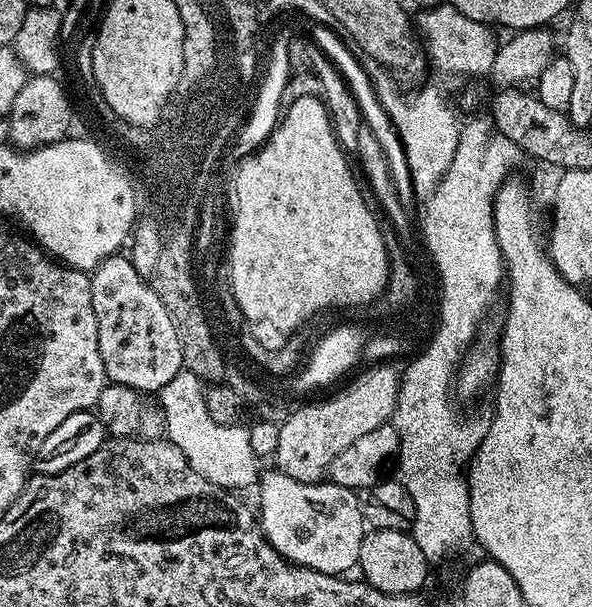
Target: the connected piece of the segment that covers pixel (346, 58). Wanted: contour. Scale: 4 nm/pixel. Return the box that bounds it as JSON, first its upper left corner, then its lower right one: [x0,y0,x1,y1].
[311,24,414,204]

